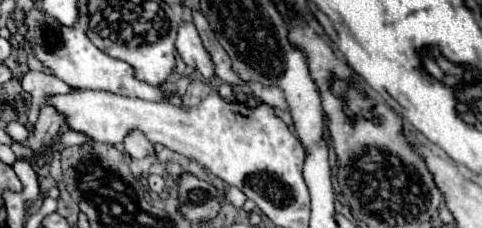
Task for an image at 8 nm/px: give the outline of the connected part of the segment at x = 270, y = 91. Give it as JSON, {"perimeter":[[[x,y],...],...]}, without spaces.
{"perimeter":[[[252,82],[248,84],[254,92],[254,96],[258,96],[264,104],[272,106],[272,108],[280,108],[280,110],[288,110],[286,106],[286,100],[284,100],[284,94],[278,90],[278,88],[270,88],[270,86],[258,86],[258,82]]]}

